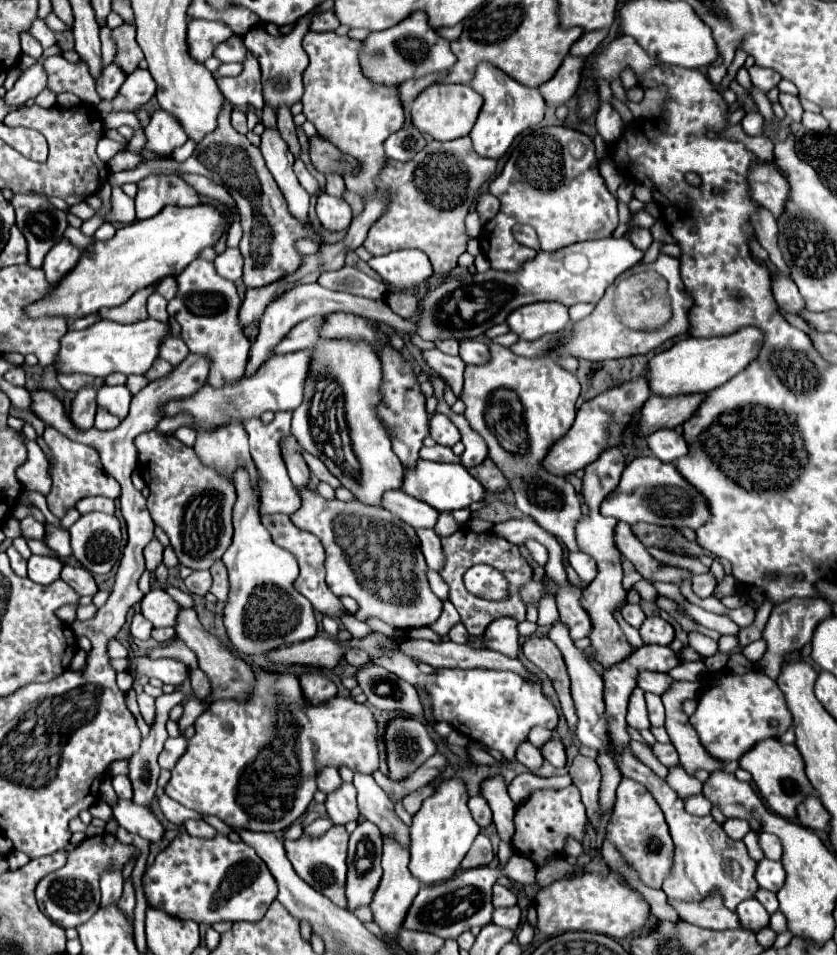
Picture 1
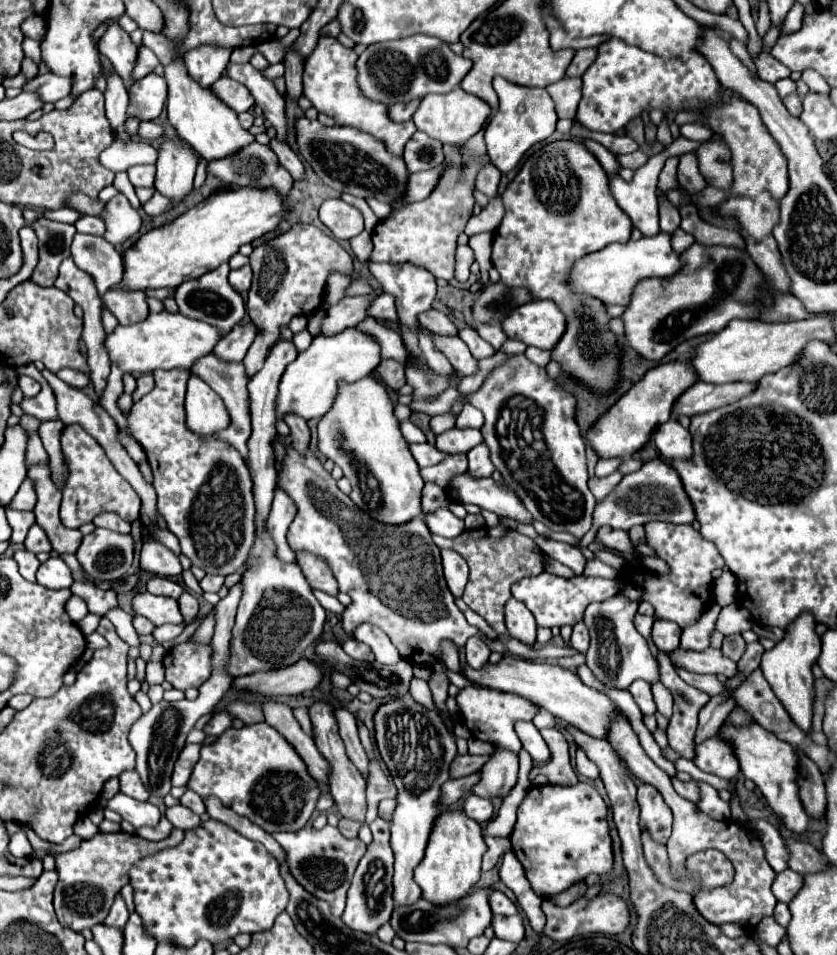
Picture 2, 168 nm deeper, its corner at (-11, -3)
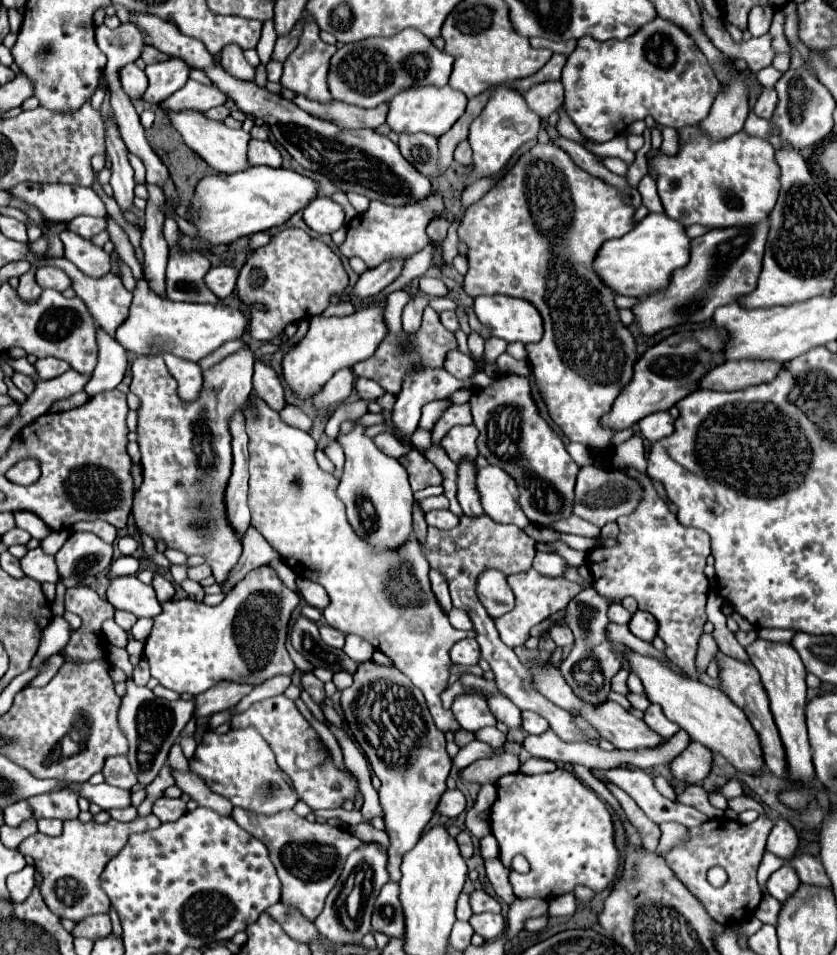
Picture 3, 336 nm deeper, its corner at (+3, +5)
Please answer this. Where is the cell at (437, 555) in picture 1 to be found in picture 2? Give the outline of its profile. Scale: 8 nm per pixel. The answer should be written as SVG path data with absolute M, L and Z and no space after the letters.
M442 549L442 565L444 565L444 577L454 597L460 597L464 593L466 581L468 581L468 565L462 555L450 549Z

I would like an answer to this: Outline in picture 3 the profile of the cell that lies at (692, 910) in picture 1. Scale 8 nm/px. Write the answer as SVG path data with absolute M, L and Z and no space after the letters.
M608 785L608 789L610 789L610 791L614 793L614 797L620 801L620 805L622 805L622 809L626 811L630 823L640 831L642 841L644 841L644 847L646 847L648 851L656 851L656 847L658 847L658 837L660 837L658 825L652 823L652 821L638 809L636 801L634 801L628 793L624 793L622 789L618 789L618 787L614 787L614 785Z

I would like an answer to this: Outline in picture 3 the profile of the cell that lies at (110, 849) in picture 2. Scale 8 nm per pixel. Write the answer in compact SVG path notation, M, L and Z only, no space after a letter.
M156 815L136 817L130 823L120 823L110 819L104 825L96 821L82 823L78 819L72 819L72 821L64 821L62 835L48 837L44 833L34 833L18 847L18 851L34 859L34 867L42 875L42 883L38 885L40 895L48 905L48 909L56 917L72 919L74 923L78 923L88 915L110 911L110 901L106 893L100 889L100 873L104 871L106 863L126 845L130 833L142 833L156 827L160 827L160 819Z

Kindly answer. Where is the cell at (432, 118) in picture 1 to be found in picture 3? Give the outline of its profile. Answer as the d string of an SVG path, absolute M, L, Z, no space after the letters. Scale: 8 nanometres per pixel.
M450 85L444 87L416 87L416 89L408 89L402 91L400 95L394 95L392 101L388 103L388 117L386 123L394 133L428 133L434 137L444 135L464 113L466 109L466 95L452 89Z

